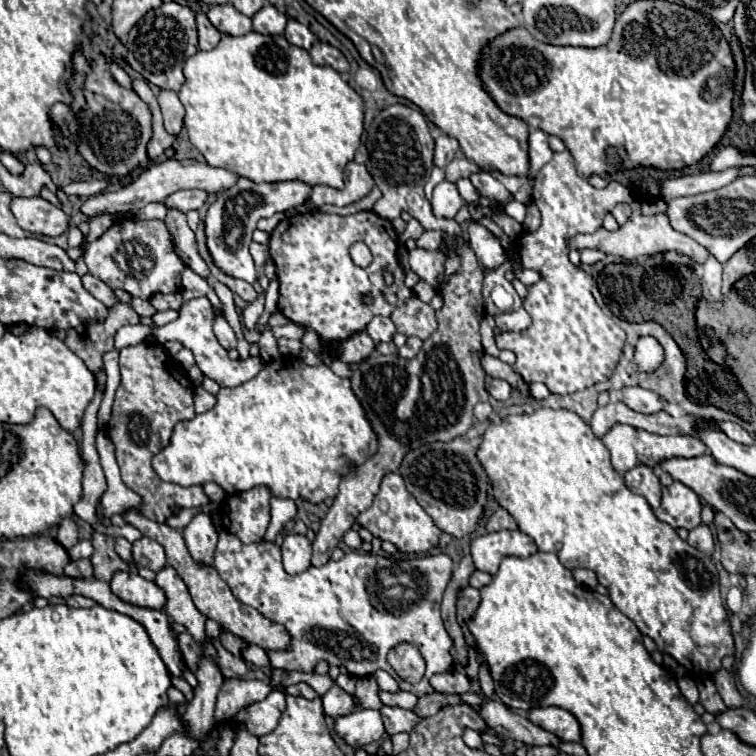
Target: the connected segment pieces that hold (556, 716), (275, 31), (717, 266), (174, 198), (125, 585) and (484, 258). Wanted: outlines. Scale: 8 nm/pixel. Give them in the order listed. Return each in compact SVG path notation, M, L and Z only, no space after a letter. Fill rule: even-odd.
M538 707L530 711L530 721L550 733L554 733L560 741L580 741L582 731L578 719L562 709L562 707Z
M264 5L254 17L254 31L262 35L282 35L286 27L286 15L282 15L276 7Z
M708 257L706 263L702 265L702 279L706 281L710 289L710 299L722 299L720 293L720 277L722 277L722 263L716 261L716 257Z
M182 189L182 191L176 191L172 193L164 205L166 207L174 207L174 209L180 209L180 211L190 211L190 209L200 209L206 201L208 193L206 191L200 191L200 189Z
M116 573L110 581L110 587L122 601L138 607L160 611L166 605L164 591L154 581L142 579L138 573Z
M470 221L466 231L468 243L474 249L478 263L486 269L496 269L504 261L504 249L500 241L494 237L494 233L476 221Z

